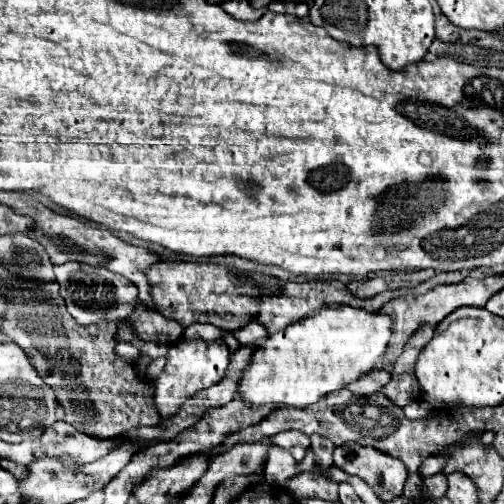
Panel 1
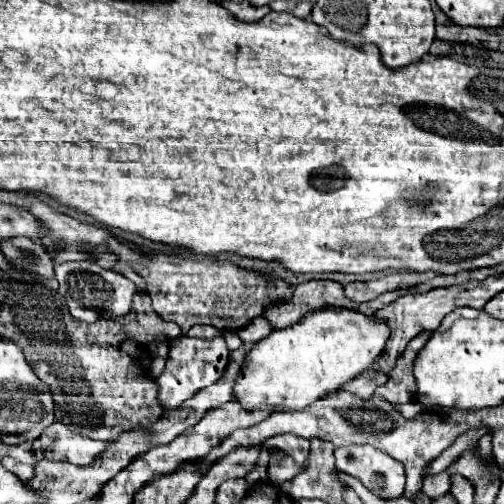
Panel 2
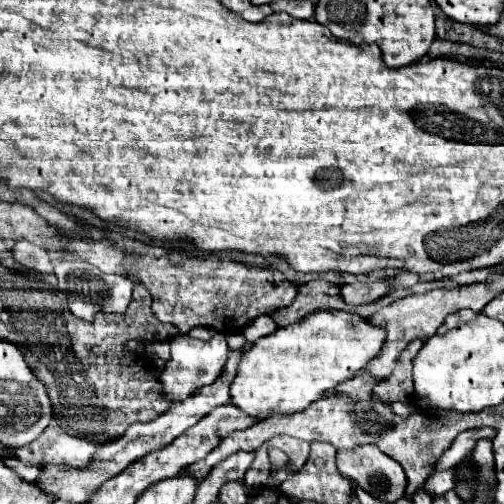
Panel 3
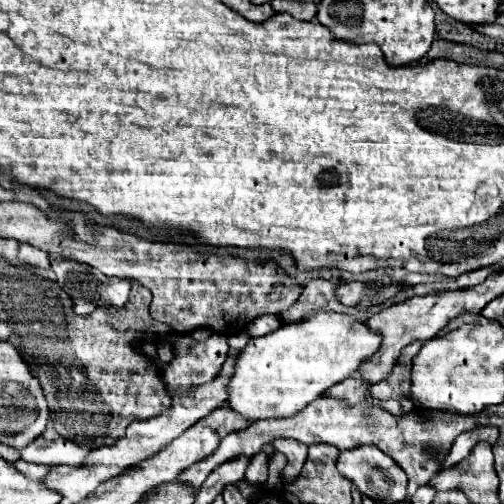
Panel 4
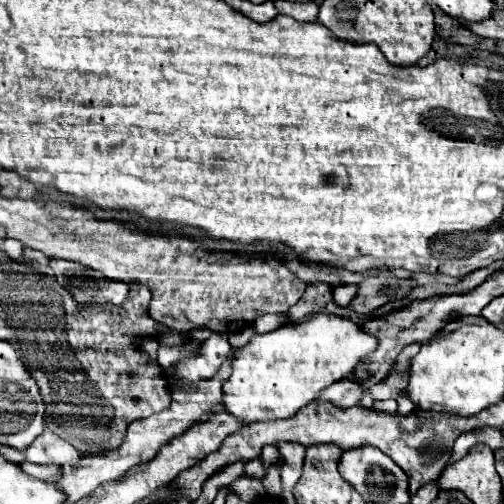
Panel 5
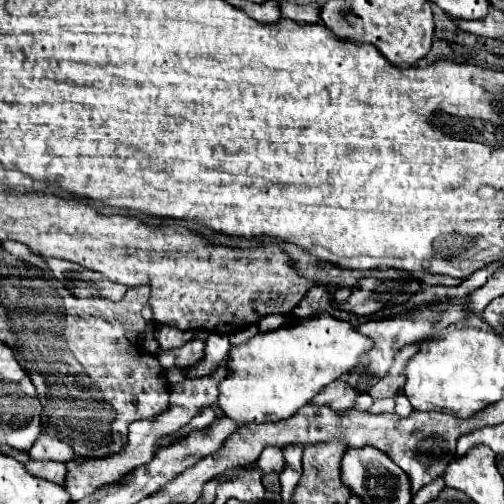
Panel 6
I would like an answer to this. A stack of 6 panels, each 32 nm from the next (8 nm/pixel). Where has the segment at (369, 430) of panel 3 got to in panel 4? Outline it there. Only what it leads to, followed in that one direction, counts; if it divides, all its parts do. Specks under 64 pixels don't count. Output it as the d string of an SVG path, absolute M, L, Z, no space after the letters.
M318 398L318 400L314 400L312 404L308 404L304 410L300 410L296 416L290 416L290 418L284 418L284 420L260 420L260 422L252 422L248 428L244 428L244 430L240 430L240 432L228 434L228 436L220 442L220 448L218 448L212 456L208 456L208 458L192 464L192 468L184 470L184 472L180 474L180 482L190 484L190 486L194 488L194 494L196 494L196 492L200 490L202 482L208 478L208 474L210 474L214 468L218 468L220 464L224 464L224 462L228 462L228 460L234 460L234 458L238 458L238 456L248 456L248 458L252 458L252 456L256 456L256 454L260 452L260 448L262 448L264 444L270 444L270 442L276 440L276 438L292 438L292 440L298 440L298 442L308 444L308 446L310 446L310 444L318 444L318 442L334 444L338 450L348 450L348 448L356 448L356 446L364 446L364 444L378 446L384 454L388 454L388 456L406 472L406 476L408 476L408 496L412 496L412 494L416 492L416 488L428 484L428 468L430 468L430 476L436 474L436 472L442 468L442 466L440 466L440 464L442 464L442 458L450 452L452 442L456 440L456 436L458 436L460 432L464 432L464 430L474 428L474 426L476 426L474 420L466 420L464 416L456 416L456 414L450 414L450 412L412 410L412 412L408 412L408 414L404 414L404 416L394 416L394 414L382 410L376 402L372 402L372 404L360 402L360 404L356 404L356 406L346 406L346 404L340 404L340 402L332 400L332 398Z

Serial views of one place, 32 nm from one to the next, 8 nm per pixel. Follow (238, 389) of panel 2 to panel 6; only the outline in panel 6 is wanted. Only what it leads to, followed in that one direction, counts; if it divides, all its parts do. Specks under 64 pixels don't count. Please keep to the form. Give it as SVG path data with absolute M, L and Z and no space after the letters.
M322 314L316 318L300 320L288 326L282 326L272 332L260 332L254 338L250 338L244 344L230 346L228 350L228 376L218 384L218 408L224 416L232 418L236 424L260 424L260 422L278 422L286 420L292 414L298 412L304 404L320 392L326 384L332 380L344 376L354 364L360 354L364 354L368 348L372 348L372 340L366 340L366 336L358 334L348 322L336 320L330 314Z

